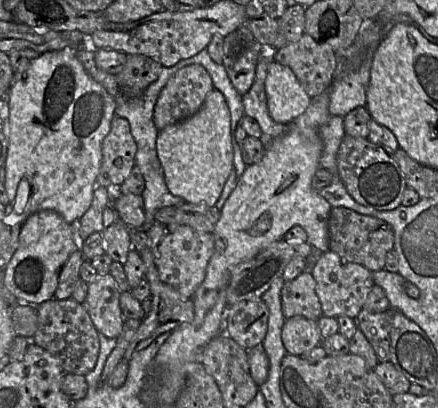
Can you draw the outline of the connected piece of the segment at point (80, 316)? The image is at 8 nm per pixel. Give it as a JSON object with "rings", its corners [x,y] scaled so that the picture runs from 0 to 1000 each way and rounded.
{"rings":[[[126,730],[82,750],[84,811],[73,831],[78,843],[107,858],[139,890],[148,917],[196,919],[217,897],[226,868],[226,814],[215,801],[192,745],[158,730]]]}

